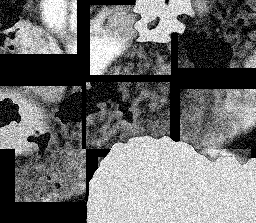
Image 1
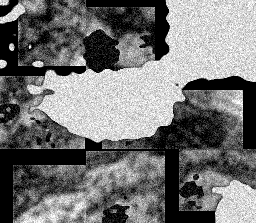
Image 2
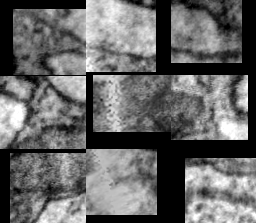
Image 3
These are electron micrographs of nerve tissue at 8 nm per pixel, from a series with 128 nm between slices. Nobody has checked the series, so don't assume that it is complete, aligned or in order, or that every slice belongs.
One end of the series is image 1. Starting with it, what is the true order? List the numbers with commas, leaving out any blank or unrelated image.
1, 3, 2

